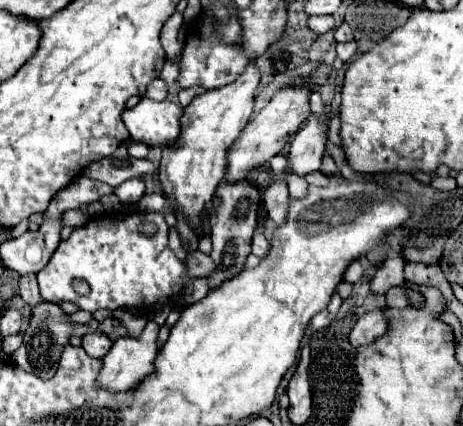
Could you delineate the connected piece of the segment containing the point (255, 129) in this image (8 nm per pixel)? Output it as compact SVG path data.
M308 85L286 87L282 91L276 91L274 97L272 97L272 101L258 115L254 115L254 119L248 121L248 125L244 127L244 131L240 133L240 137L226 151L226 159L228 159L226 177L224 177L226 183L236 183L236 181L246 179L250 171L262 167L264 163L268 163L274 155L278 155L284 149L284 145L288 143L288 139L300 129L300 125L310 115L310 107L308 107L310 91L312 89Z

